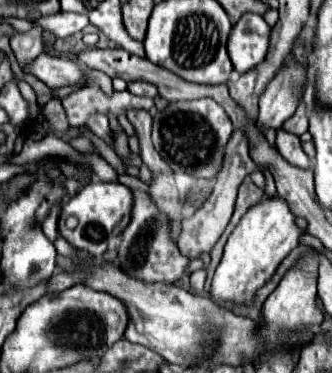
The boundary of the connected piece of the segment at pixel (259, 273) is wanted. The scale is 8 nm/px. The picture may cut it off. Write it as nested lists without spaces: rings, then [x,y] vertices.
[[[272,196],[254,204],[252,210],[248,210],[240,218],[238,226],[226,242],[224,256],[212,280],[212,296],[216,300],[230,300],[236,304],[244,304],[246,300],[250,300],[256,290],[272,278],[278,264],[300,244],[300,238],[304,234],[306,228],[300,228],[296,224],[296,216],[292,214],[284,198]]]

